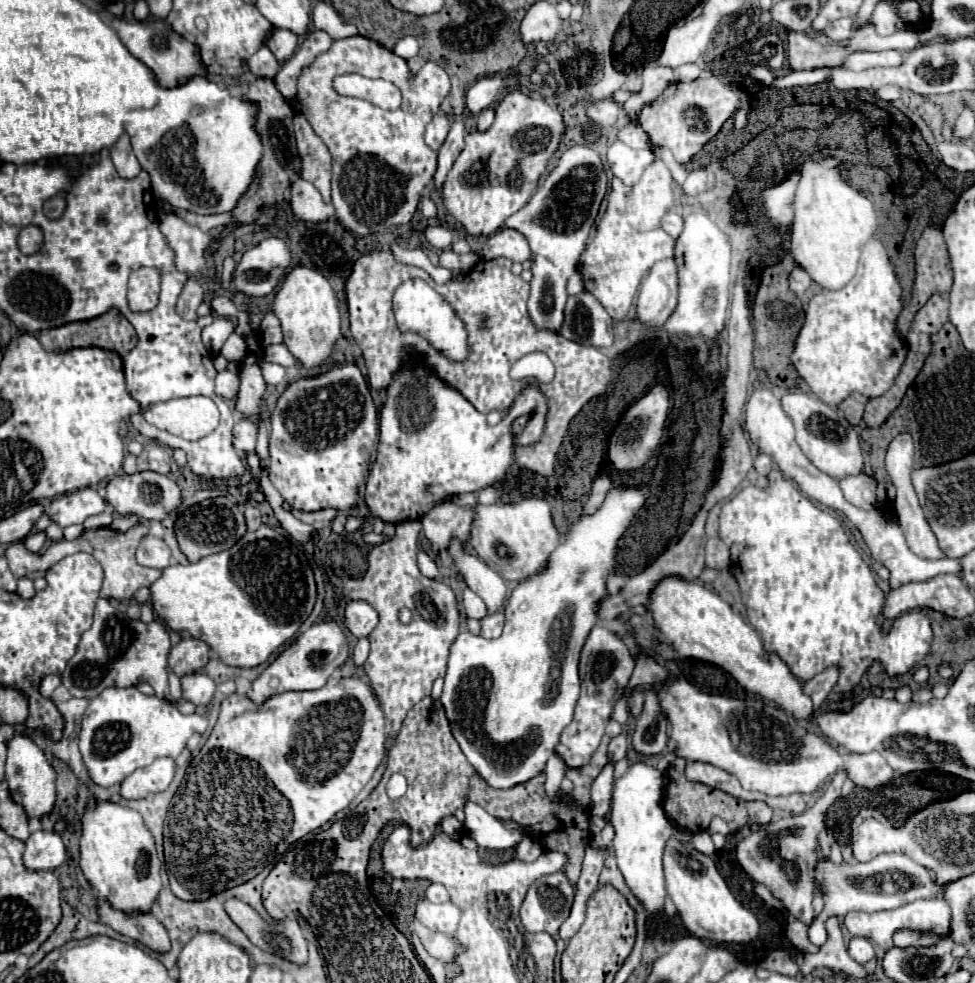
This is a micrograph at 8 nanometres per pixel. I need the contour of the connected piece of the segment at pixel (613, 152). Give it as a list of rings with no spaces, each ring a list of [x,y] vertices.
[[[614,141],[610,147],[608,147],[608,153],[606,153],[606,163],[610,167],[610,171],[622,179],[626,185],[634,185],[642,171],[654,161],[654,155],[650,149],[632,149],[620,141]]]

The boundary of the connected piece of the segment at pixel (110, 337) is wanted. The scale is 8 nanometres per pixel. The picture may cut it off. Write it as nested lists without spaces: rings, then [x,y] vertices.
[[[110,309],[110,313],[94,317],[94,321],[72,321],[70,325],[60,325],[58,329],[44,329],[38,333],[38,339],[50,351],[66,351],[74,347],[102,347],[116,351],[122,357],[130,353],[130,349],[134,349],[138,341],[134,327],[130,325],[130,321],[126,321],[126,317],[122,317],[122,313],[118,313],[118,309]]]

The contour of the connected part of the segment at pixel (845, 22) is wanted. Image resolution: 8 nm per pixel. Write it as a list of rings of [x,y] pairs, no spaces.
[[[840,19],[840,21],[834,21],[832,25],[828,25],[828,29],[824,31],[832,41],[844,41],[852,35],[850,31],[850,19]]]

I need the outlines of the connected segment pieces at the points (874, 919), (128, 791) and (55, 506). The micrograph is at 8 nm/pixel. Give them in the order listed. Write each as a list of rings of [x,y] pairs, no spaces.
[[[918,899],[908,905],[902,905],[898,909],[890,911],[878,911],[878,913],[864,913],[864,911],[850,911],[844,919],[844,925],[852,937],[866,937],[872,939],[878,947],[890,949],[892,947],[892,935],[898,929],[914,929],[914,931],[928,931],[938,937],[946,937],[950,933],[950,905],[942,899]]]
[[[160,757],[152,765],[136,769],[130,777],[122,781],[120,795],[124,799],[144,799],[148,793],[166,791],[174,777],[176,763],[170,757]]]
[[[92,487],[80,489],[74,493],[66,493],[56,497],[48,507],[46,515],[60,527],[68,527],[74,523],[84,523],[88,517],[106,511],[106,499]]]

